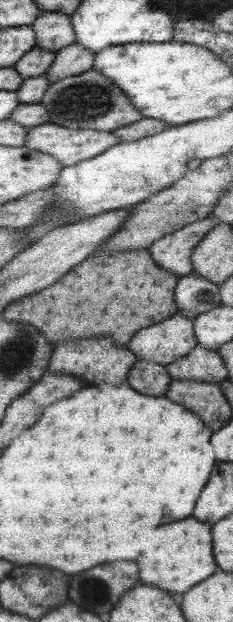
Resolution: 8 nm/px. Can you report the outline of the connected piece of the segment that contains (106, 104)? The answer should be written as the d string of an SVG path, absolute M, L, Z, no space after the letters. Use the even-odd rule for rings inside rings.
M92 68L87 72L50 83L39 102L47 112L48 122L69 130L103 130L112 132L142 118L135 112L121 90Z

